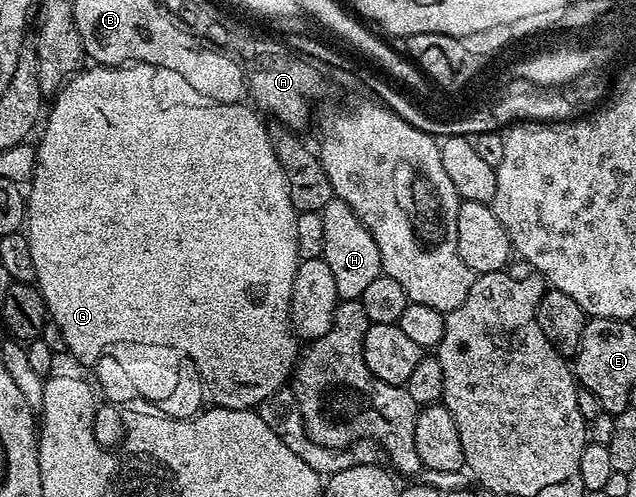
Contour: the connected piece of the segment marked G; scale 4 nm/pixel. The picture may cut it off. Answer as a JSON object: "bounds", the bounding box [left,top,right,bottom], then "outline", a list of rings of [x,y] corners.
{"bounds":[26,64,300,409],"outline":[[[125,64],[123,66],[88,66],[76,72],[71,79],[54,96],[56,105],[52,109],[47,109],[46,119],[42,124],[42,131],[39,133],[40,142],[36,147],[36,168],[33,170],[32,179],[26,188],[26,235],[30,242],[30,258],[34,258],[35,285],[40,289],[42,298],[48,307],[48,314],[51,323],[62,330],[64,347],[67,355],[72,355],[80,364],[95,366],[105,355],[107,344],[153,344],[156,348],[173,348],[173,353],[181,357],[193,359],[197,370],[203,380],[207,395],[211,403],[218,408],[250,408],[259,409],[260,403],[266,398],[270,398],[280,388],[289,383],[292,370],[296,367],[298,359],[298,337],[292,331],[292,291],[296,281],[296,271],[300,265],[300,255],[298,254],[298,238],[294,232],[294,222],[296,221],[297,210],[290,202],[290,190],[286,182],[286,174],[282,174],[282,166],[274,154],[272,145],[273,133],[268,132],[268,128],[263,124],[261,113],[255,107],[247,103],[238,104],[218,104],[211,102],[198,102],[193,95],[190,82],[186,78],[176,73],[174,69],[166,69],[153,64]]]}

